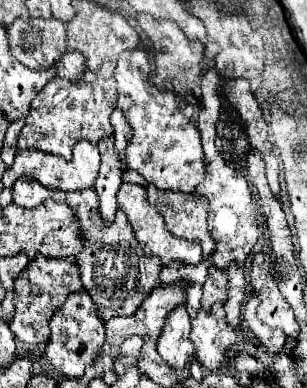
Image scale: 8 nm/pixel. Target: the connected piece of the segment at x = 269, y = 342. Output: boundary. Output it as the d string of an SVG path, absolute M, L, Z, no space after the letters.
M251 295L251 299L245 305L245 321L251 329L251 333L261 341L261 345L265 345L269 351L281 353L283 343L285 343L285 333L281 329L271 329L267 325L263 325L257 317L257 305L259 305L259 297Z

